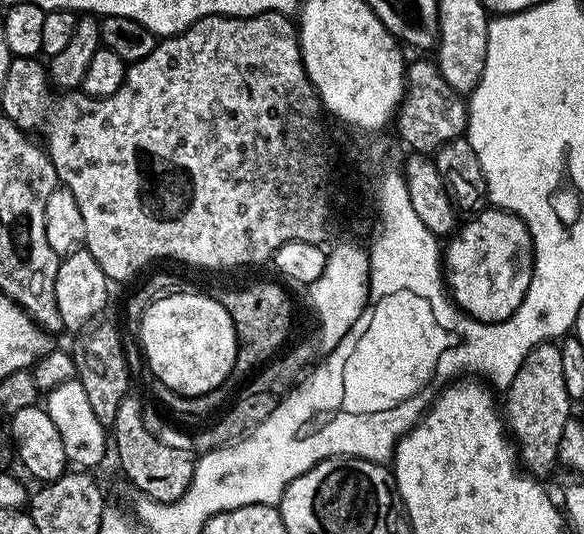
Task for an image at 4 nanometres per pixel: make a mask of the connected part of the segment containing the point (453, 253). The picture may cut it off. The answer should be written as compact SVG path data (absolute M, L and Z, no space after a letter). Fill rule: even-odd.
M485 209L470 219L443 251L447 290L453 302L472 319L498 323L515 314L531 285L533 238L524 221L510 211Z

